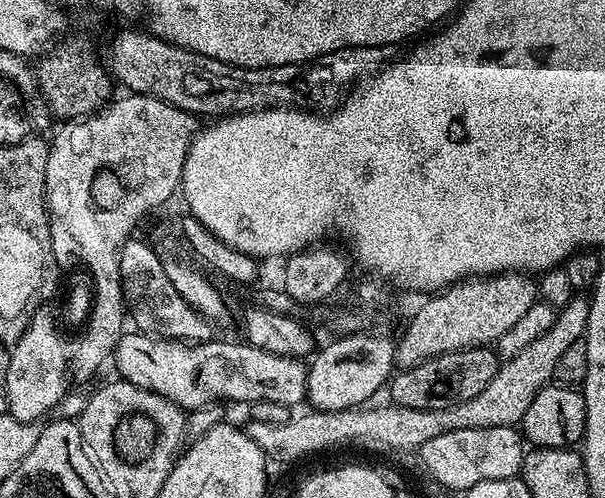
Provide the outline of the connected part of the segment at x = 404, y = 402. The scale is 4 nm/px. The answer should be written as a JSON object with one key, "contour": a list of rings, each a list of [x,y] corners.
{"contour":[[[493,347],[465,348],[448,354],[428,358],[411,368],[403,368],[389,381],[388,393],[399,408],[432,410],[451,408],[460,402],[468,402],[492,382],[498,372],[500,357]]]}

